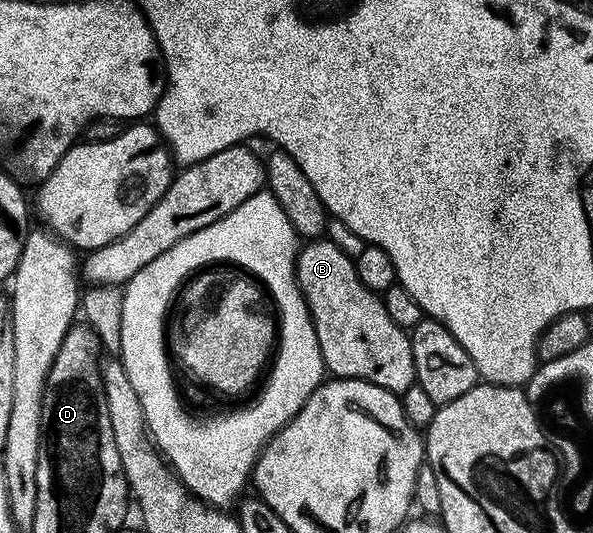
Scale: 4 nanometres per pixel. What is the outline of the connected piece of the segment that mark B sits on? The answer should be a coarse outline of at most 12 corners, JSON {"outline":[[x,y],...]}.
{"outline":[[329,239],[296,272],[323,366],[399,395],[409,332]]}

